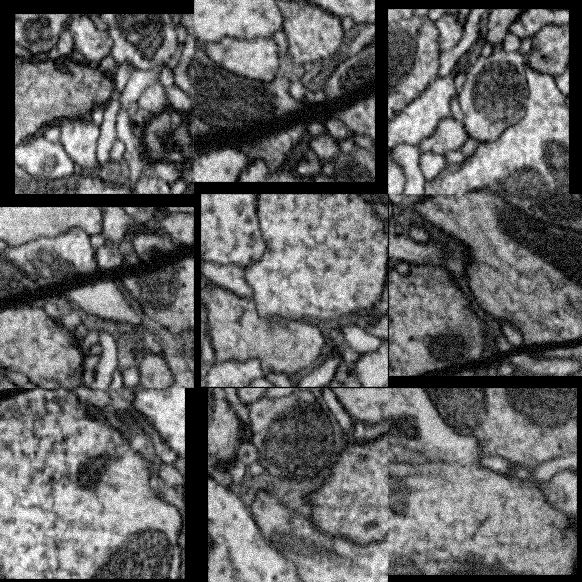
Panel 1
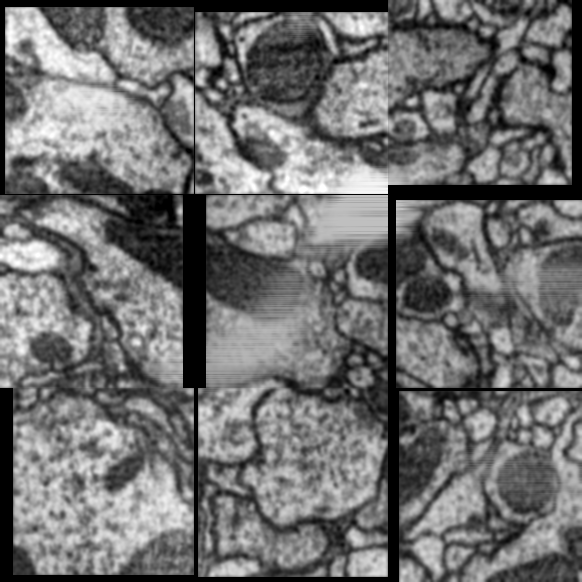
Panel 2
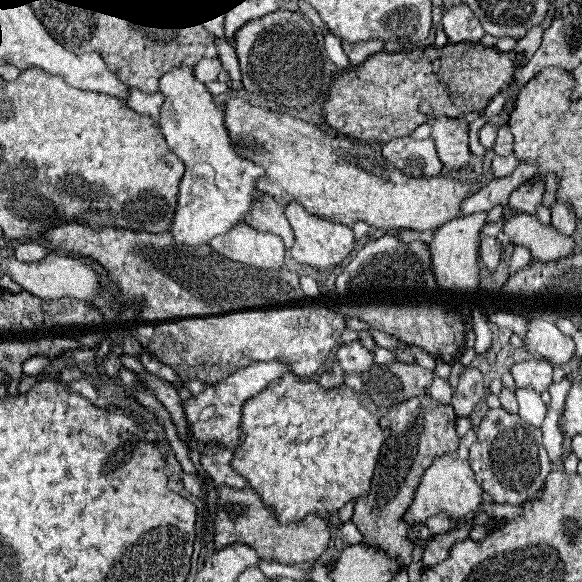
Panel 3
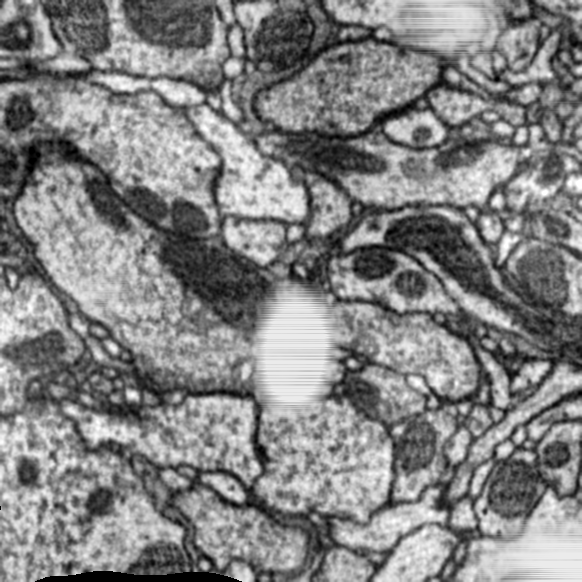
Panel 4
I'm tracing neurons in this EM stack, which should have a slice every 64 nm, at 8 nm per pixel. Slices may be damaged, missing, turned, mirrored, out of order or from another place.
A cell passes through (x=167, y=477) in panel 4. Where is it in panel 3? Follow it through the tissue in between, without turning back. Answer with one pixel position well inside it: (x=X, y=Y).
(x=193, y=485)

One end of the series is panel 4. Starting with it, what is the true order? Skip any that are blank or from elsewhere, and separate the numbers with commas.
4, 1, 2, 3

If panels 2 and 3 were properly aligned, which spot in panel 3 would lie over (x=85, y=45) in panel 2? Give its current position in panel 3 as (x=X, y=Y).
(x=81, y=51)

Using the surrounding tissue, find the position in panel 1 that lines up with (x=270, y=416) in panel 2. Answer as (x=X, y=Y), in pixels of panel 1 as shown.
(x=268, y=208)

